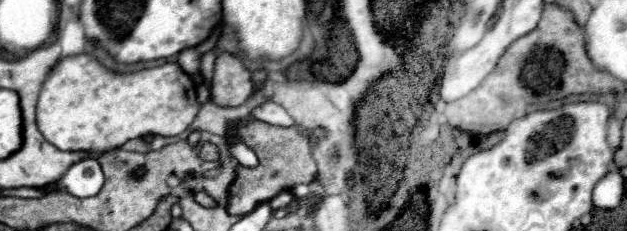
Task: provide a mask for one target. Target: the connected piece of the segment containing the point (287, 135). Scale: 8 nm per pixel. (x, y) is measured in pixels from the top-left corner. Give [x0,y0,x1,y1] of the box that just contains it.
[228,121,316,215]

